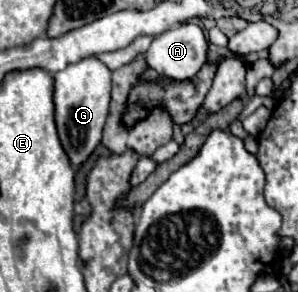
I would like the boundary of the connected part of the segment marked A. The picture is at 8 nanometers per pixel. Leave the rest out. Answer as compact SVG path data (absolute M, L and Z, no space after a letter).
M180 23L172 29L160 33L158 37L154 37L154 41L152 41L150 49L144 53L144 57L146 57L148 67L152 67L154 71L158 71L164 77L172 77L172 79L180 81L180 79L188 79L200 71L200 67L208 59L208 43L206 43L204 31L198 25Z

